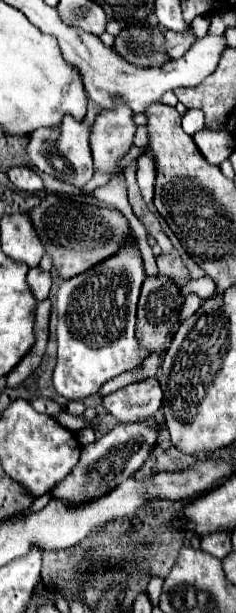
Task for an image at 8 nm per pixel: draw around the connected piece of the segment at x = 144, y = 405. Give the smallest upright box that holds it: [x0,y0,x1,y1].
[103,379,163,421]

